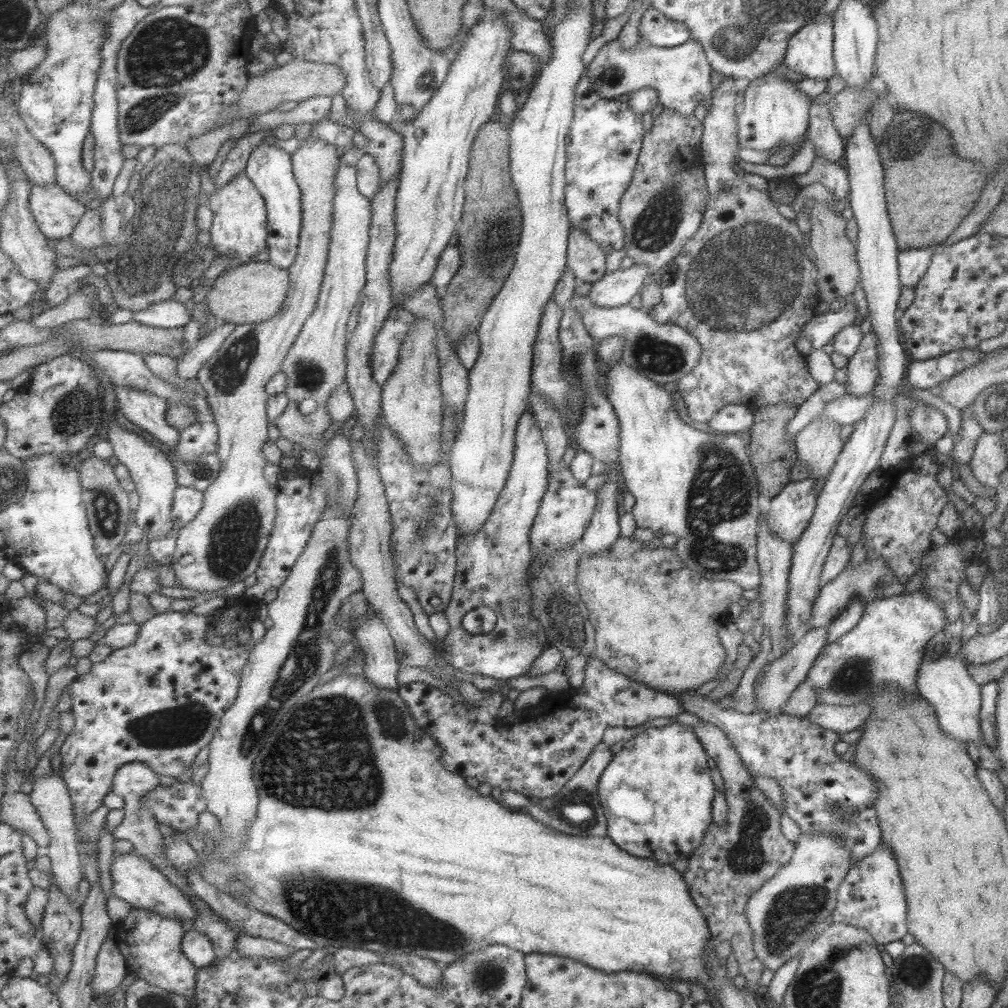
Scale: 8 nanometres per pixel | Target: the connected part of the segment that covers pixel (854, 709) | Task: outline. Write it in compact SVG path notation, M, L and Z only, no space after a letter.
M866 702L839 706L816 704L804 717L821 728L844 733L858 728L869 713Z

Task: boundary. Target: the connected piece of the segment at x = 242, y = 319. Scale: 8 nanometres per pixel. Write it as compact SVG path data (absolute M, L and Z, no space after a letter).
M253 261L249 264L228 268L213 278L214 285L204 302L218 323L230 322L237 325L259 324L279 314L286 305L287 294L291 290L289 270L277 267L271 262Z

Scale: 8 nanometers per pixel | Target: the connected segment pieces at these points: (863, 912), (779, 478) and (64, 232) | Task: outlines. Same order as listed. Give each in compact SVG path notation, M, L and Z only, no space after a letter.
M880 842L876 849L851 865L836 894L836 903L831 911L832 922L843 922L866 930L878 946L901 940L906 929L907 901L895 859L891 851Z
M779 402L779 404L773 406L755 408L751 412L753 424L746 434L748 440L747 451L754 473L757 476L758 494L770 499L782 489L785 483L790 481L790 468L797 461L794 441L785 437L785 426L795 416L796 406L787 404L787 402Z
M32 181L29 200L45 236L60 241L72 236L89 209L57 183L43 186Z

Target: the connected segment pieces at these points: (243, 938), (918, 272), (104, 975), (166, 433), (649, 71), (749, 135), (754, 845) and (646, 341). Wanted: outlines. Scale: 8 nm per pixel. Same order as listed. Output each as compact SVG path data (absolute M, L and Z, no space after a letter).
M240 935L238 938L238 950L242 951L243 956L248 958L267 958L279 959L288 958L296 951L296 948L288 944L281 944L276 940L271 940L263 936L256 937L251 935Z
M908 248L897 253L898 280L903 288L913 288L927 271L932 249Z
M113 926L110 930L98 956L98 967L92 980L94 993L98 995L118 989L131 972L125 955L116 943L115 929Z
M116 385L113 389L125 419L175 449L180 441L180 431L167 422L170 403L165 398L159 398L156 392L130 386Z
M613 39L602 45L587 64L591 86L603 98L613 99L641 87L652 88L663 108L673 109L683 116L691 114L700 100L711 98L711 70L703 49L693 39L672 47L647 45L640 49L633 45L625 50L621 50L617 39Z
M777 66L775 70L749 81L743 92L743 101L738 105L736 115L736 143L738 148L753 148L753 150L767 151L771 148L779 148L775 154L784 146L793 145L794 152L798 151L800 144L805 140L805 132L808 128L808 110L811 99L796 89L796 82L785 78L788 69Z
M701 720L692 726L692 731L699 739L699 743L704 748L704 752L716 768L723 779L724 797L726 798L727 817L723 823L715 825L711 822L705 831L701 844L687 857L688 865L683 871L681 879L687 885L687 891L691 895L691 900L700 910L706 920L707 928L713 943L727 942L731 947L731 953L738 962L738 972L743 976L745 988L759 996L761 994L761 984L759 976L763 972L763 963L755 958L752 949L752 934L750 926L747 924L744 912L745 903L749 900L750 894L755 893L764 883L773 877L773 874L787 864L794 851L794 843L785 839L779 829L779 818L781 812L765 799L753 783L753 777L749 775L741 759L738 758L737 751L731 745L726 734L710 722Z
M571 294L571 307L579 312L582 326L586 328L593 340L606 340L611 336L622 336L623 350L621 360L652 380L653 382L677 382L682 376L689 374L698 363L702 350L691 334L673 323L659 324L641 309L635 310L630 305L611 308L597 308L586 296Z

